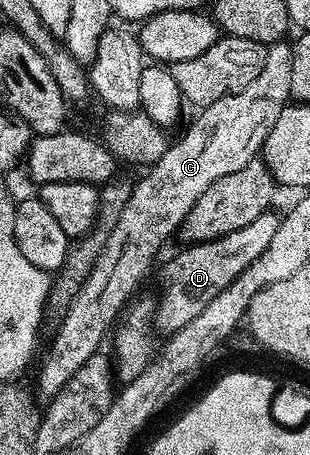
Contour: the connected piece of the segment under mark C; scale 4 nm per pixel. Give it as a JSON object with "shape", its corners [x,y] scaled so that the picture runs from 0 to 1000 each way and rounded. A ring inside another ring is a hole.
{"shape":[[[932,90],[874,92],[858,101],[858,130],[852,149],[839,154],[839,167],[758,207],[723,211],[697,220],[697,229],[671,229],[635,244],[639,253],[613,268],[613,279],[587,295],[577,312],[561,310],[539,323],[529,343],[494,365],[468,376],[458,393],[445,391],[432,402],[432,420],[413,437],[374,497],[342,523],[329,556],[306,571],[303,587],[277,609],[252,646],[213,673],[200,692],[200,710],[187,716],[187,730],[161,760],[161,774],[139,800],[123,826],[123,857],[148,879],[174,877],[232,826],[258,818],[258,809],[294,787],[300,778],[332,767],[329,749],[345,749],[361,719],[384,705],[387,692],[410,679],[413,666],[435,653],[445,626],[471,611],[471,600],[497,585],[523,538],[548,521],[577,512],[587,486],[619,466],[632,440],[697,404],[697,396],[739,387],[745,378],[774,378],[787,360],[800,360],[816,347],[835,345],[845,334],[852,308],[865,308],[865,290],[877,290],[877,273],[903,264],[903,246],[939,222],[942,209],[942,123],[948,105]]]}

